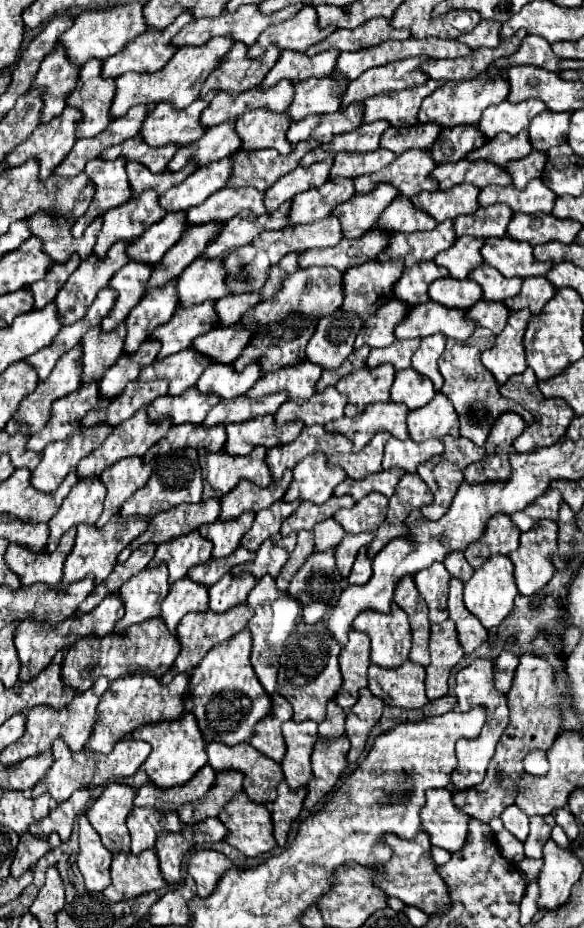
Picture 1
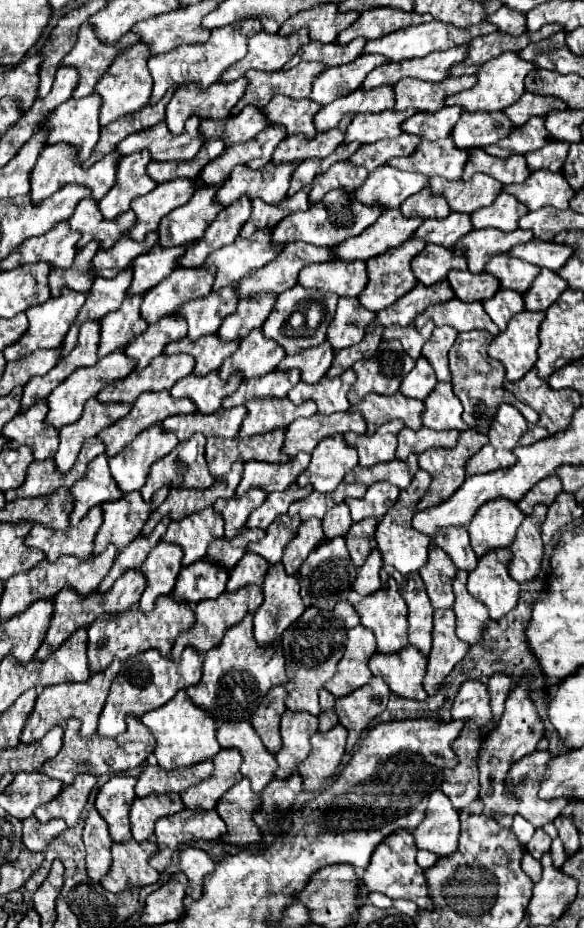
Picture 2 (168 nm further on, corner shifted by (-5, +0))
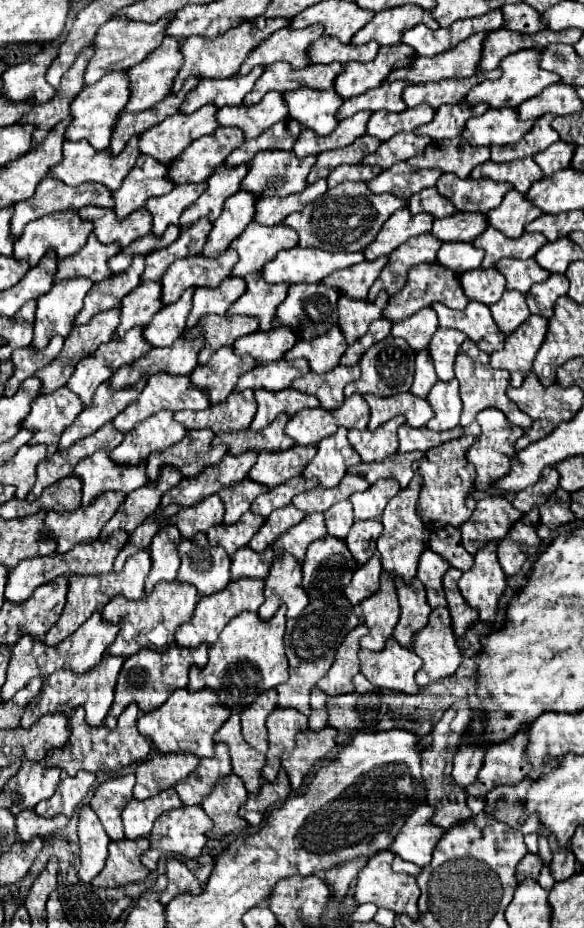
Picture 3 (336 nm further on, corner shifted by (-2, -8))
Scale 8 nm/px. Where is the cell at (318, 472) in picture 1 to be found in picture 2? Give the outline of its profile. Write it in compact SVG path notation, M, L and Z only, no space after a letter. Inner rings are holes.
M328 437L326 441L320 441L312 453L308 465L310 485L320 493L332 493L356 465L358 455L354 449L350 449L342 437Z

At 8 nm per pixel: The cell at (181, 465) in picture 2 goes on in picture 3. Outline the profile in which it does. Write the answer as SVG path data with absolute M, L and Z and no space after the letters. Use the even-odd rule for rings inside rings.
M209 427L187 431L187 435L179 443L171 445L165 451L151 453L151 457L147 457L149 481L155 481L159 477L161 465L167 463L181 469L185 477L193 477L195 473L203 471L207 465L219 463L219 459L227 453L227 445L225 443L213 445L213 437L215 433Z

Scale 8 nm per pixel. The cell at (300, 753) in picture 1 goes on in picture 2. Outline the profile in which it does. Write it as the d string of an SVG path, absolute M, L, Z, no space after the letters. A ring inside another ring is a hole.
M290 713L282 715L280 733L282 733L282 749L276 755L278 771L276 779L288 779L300 761L304 761L310 753L310 737L318 731L318 717L310 713Z

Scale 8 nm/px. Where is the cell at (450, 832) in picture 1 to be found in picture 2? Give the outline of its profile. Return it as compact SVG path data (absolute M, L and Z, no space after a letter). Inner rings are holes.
M434 791L430 795L426 815L422 823L412 831L420 849L438 853L442 857L448 857L458 851L458 811L450 805L450 799L442 791Z

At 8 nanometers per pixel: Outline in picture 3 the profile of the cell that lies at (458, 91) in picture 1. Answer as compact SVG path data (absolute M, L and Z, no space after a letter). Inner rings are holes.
M537 47L537 49L523 49L519 53L513 53L513 55L505 57L503 65L501 65L503 75L499 79L495 79L495 81L481 81L475 89L471 89L471 95L467 95L467 101L471 101L471 105L487 103L493 109L499 109L499 107L517 107L523 101L539 95L551 83L559 83L559 75L549 73L549 71L539 67L541 53L543 53L543 47Z

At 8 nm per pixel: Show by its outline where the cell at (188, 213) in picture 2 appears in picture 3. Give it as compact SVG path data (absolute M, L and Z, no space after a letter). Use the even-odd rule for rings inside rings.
M247 165L215 167L211 177L207 179L209 187L205 189L205 193L183 213L181 227L187 227L189 223L195 223L201 217L209 217L211 221L215 221L223 209L225 199L241 189L241 181L247 175L247 169Z

